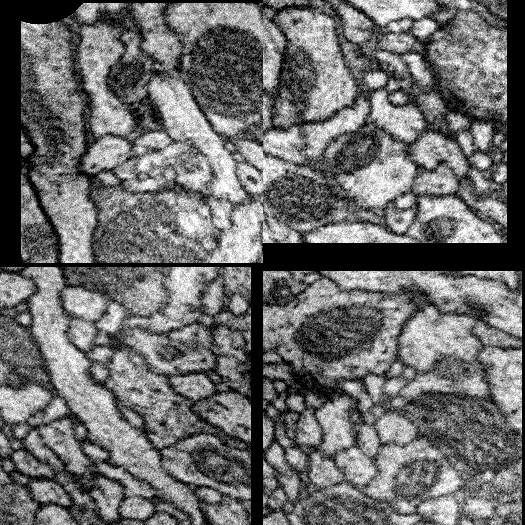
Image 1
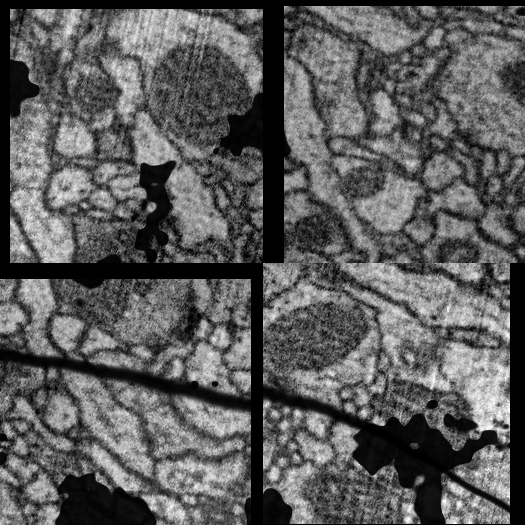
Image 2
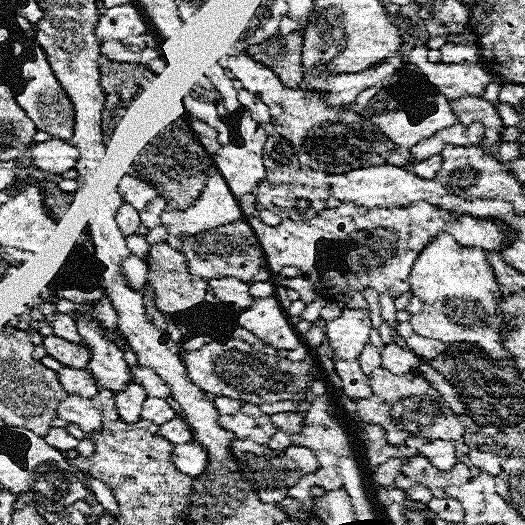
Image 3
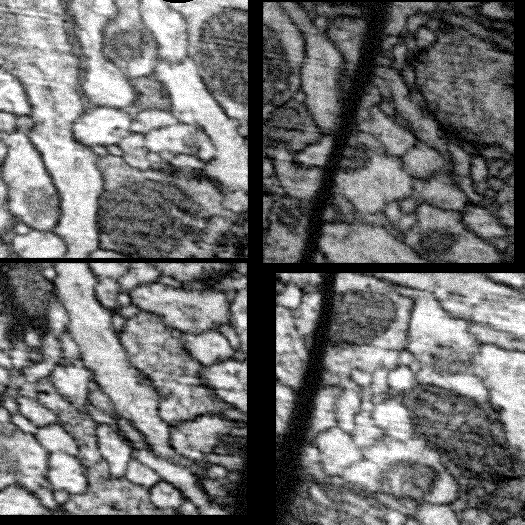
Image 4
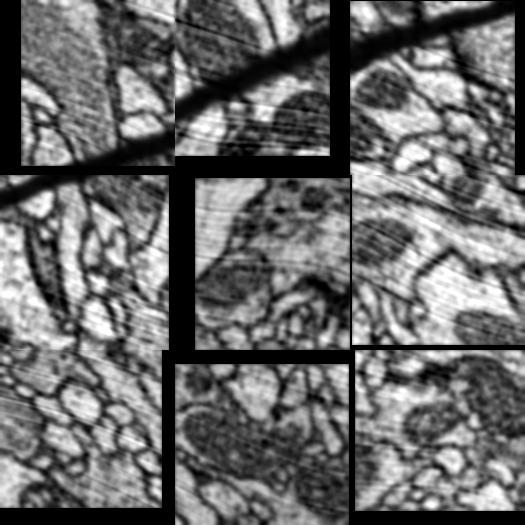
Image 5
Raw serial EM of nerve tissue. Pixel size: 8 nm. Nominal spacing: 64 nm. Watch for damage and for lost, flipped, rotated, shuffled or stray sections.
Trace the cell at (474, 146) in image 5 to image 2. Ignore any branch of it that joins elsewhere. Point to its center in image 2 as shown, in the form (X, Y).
(441, 169)

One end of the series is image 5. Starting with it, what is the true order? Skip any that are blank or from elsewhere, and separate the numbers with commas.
5, 3, 1, 4, 2

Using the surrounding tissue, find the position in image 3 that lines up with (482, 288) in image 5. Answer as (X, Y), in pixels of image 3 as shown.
(473, 274)

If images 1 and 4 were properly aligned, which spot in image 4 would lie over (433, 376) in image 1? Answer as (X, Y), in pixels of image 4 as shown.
(436, 375)

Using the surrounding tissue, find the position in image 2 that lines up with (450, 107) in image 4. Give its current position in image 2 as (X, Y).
(472, 118)

